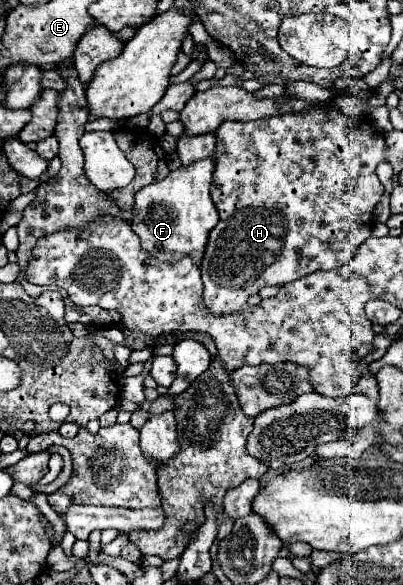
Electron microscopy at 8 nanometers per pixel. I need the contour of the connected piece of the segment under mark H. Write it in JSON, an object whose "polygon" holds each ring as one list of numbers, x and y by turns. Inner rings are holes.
{"polygon":[[349,79,345,91,339,91,337,87,331,87,331,89,335,89,339,95,347,93,347,95,353,99,353,103,359,107,359,113,357,113,357,115,345,115,345,113,343,113,341,109,337,109,335,105,317,105,317,107,311,107,311,109,301,111,301,113,283,113,283,115,273,115,273,117,265,117,265,119,255,119,255,121,225,121,225,123,219,125,219,129,217,129,217,149,215,149,215,163,217,163,217,167,215,167,215,173,213,173,213,187,211,187,211,197,213,197,213,203,215,203,217,211,219,211,219,223,211,229,209,241,207,241,203,259,201,259,201,273,203,273,203,287,205,287,203,301,205,301,205,305,207,305,207,309,209,309,211,313,215,313,215,315,225,315,225,313,241,311,243,307,247,307,247,297,253,295,253,293,257,293,257,291,259,291,261,287,265,287,265,285,277,285,277,287,281,287,281,285,285,285,285,283,289,283,289,281,295,281,295,279,299,279,299,277,305,277,307,273,315,273,315,271,321,271,321,269,325,269,325,271,327,271,327,269,335,269,335,267,347,263,351,257,355,257,359,245,361,245,365,239,371,237,373,209,377,207,377,203,381,201,381,197,383,197,383,193,385,193,385,189,383,189,383,185,381,185,381,181,379,181,379,177,377,177,377,173,375,173,377,165,387,161,387,143,385,143,385,135,381,137,381,133,375,131,375,127,373,127,373,125,369,123,369,119,367,119,367,113,365,113,365,111,367,111,367,103,369,103,369,99,371,99,371,87,369,87,363,79]]}

